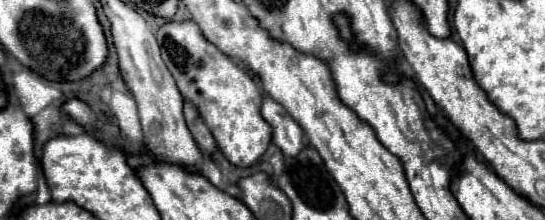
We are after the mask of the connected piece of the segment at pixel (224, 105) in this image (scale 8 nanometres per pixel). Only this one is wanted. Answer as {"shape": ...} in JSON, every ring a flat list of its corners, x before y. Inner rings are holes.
{"shape":[[166,21,158,27,156,37,162,59,174,75,178,91,196,107,196,111,200,111,220,153,236,167,254,165,264,155,272,139,272,129,260,115,262,95,258,93,256,83,210,41,206,59,206,37,194,21]]}

